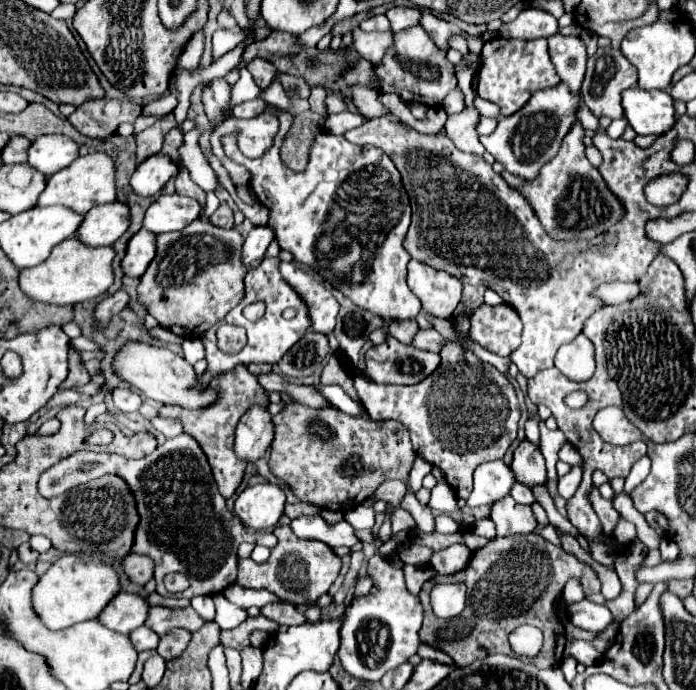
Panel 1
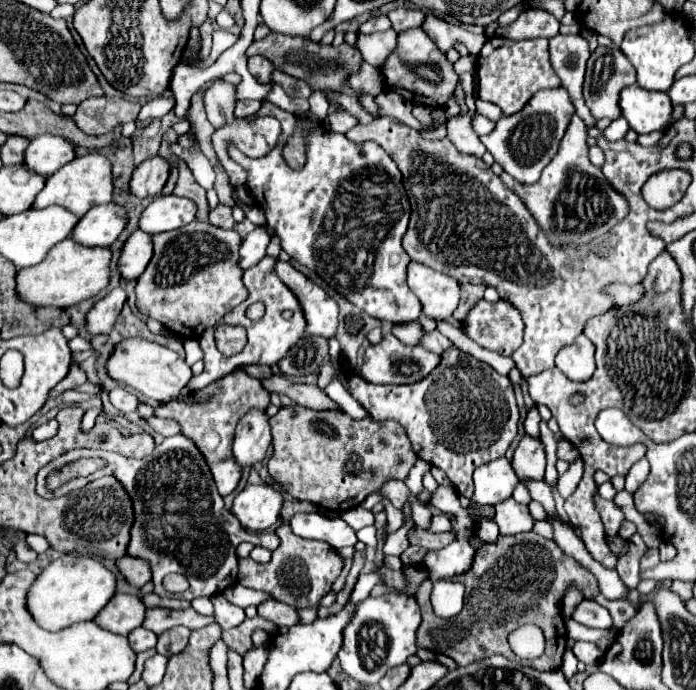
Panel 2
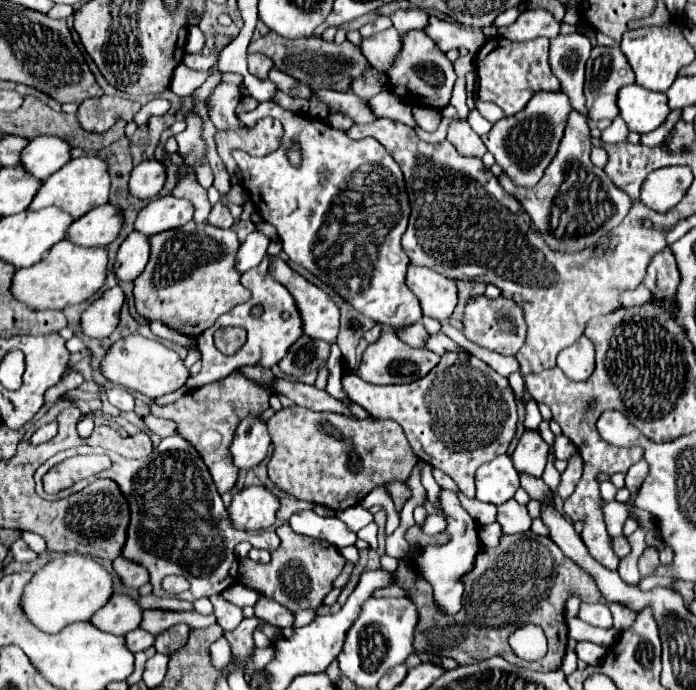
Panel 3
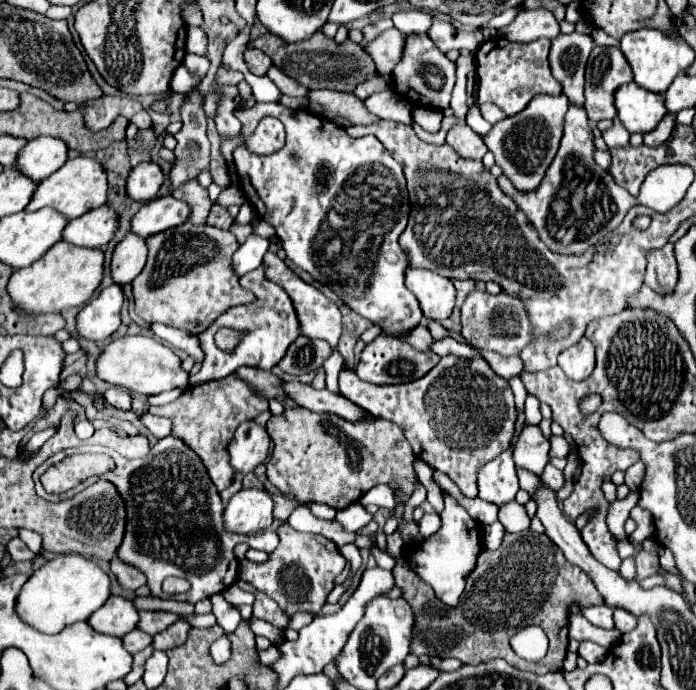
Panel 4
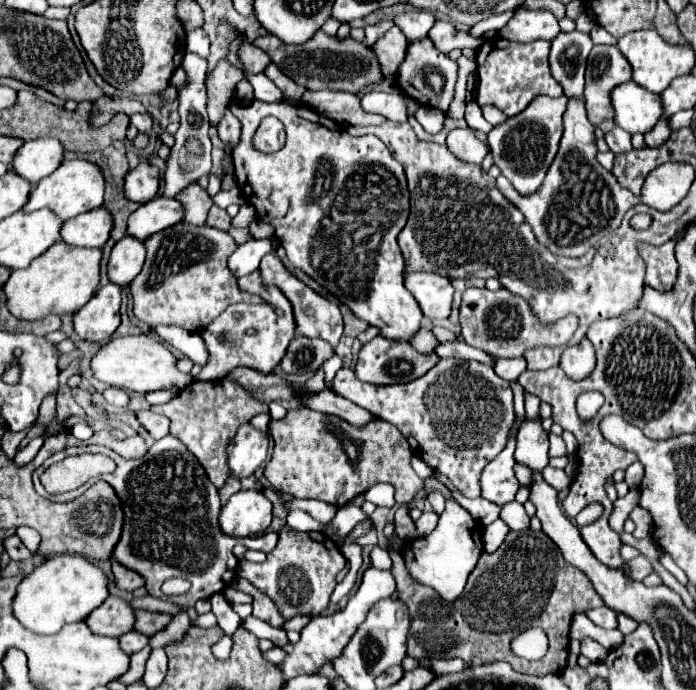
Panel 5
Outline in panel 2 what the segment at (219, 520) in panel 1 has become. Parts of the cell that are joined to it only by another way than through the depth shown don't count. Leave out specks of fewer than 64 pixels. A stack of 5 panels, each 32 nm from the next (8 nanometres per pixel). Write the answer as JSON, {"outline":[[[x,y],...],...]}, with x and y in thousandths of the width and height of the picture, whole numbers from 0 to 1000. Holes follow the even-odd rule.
{"outline":[[[261,629],[236,635],[236,641],[224,646],[216,661],[201,667],[178,664],[167,655],[155,655],[144,649],[98,652],[80,661],[78,667],[72,667],[72,672],[66,672],[63,678],[57,678],[57,684],[52,687],[52,701],[55,701],[52,713],[60,722],[75,722],[75,719],[83,722],[101,716],[103,710],[118,707],[118,699],[129,699],[132,693],[147,693],[147,690],[164,690],[167,696],[172,696],[175,707],[184,713],[190,725],[193,759],[184,786],[184,806],[213,812],[221,858],[227,864],[239,864],[239,855],[233,852],[233,838],[247,829],[264,832],[276,849],[276,855],[259,861],[259,867],[279,870],[287,864],[307,864],[322,858],[328,849],[339,846],[339,835],[342,835],[339,791],[345,786],[379,788],[379,783],[385,786],[391,780],[388,774],[374,777],[368,771],[356,771],[345,765],[342,754],[322,736],[322,725],[310,710],[310,701],[305,696],[293,661],[284,655],[279,641]],[[115,661],[147,661],[155,667],[155,675],[132,690],[103,696],[95,704],[83,707],[80,713],[66,713],[66,701],[63,701],[66,690],[75,681],[86,678],[89,672],[109,667]]]}

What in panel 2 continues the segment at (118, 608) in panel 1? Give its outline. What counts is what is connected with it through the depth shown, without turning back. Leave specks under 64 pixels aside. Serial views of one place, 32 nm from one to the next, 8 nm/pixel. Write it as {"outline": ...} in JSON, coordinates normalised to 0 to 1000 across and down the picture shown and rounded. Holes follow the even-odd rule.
{"outline":[[[167,861],[147,884],[144,893],[138,893],[138,904],[155,916],[167,919],[187,919],[193,910],[198,910],[207,899],[207,875],[198,864],[187,861]]]}

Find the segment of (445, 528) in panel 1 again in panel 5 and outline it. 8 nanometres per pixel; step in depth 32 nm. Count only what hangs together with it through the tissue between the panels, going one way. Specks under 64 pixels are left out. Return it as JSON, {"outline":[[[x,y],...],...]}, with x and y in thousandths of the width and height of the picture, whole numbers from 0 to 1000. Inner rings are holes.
{"outline":[[[606,742],[606,748],[595,757],[601,777],[618,774],[618,771],[626,765],[626,757],[629,757],[629,748],[626,748],[624,742]]]}

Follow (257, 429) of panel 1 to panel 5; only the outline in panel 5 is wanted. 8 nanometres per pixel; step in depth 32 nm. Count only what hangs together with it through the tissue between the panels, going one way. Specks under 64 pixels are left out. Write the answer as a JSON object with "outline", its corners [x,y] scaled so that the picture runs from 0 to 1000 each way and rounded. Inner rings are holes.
{"outline":[[[359,614],[345,617],[342,629],[328,646],[328,678],[336,693],[356,693],[382,670],[385,629],[365,623]]]}

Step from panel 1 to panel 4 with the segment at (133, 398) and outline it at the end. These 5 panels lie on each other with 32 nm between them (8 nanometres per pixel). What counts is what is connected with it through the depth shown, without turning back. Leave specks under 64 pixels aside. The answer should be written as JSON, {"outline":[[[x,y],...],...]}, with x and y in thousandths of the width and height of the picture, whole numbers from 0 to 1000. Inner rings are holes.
{"outline":[[[161,559],[161,562],[155,562],[155,565],[149,568],[149,577],[152,577],[155,586],[161,586],[161,588],[167,588],[167,591],[187,594],[187,583],[190,583],[190,577],[187,577],[187,571],[184,571],[178,562],[167,562],[167,559]]]}

